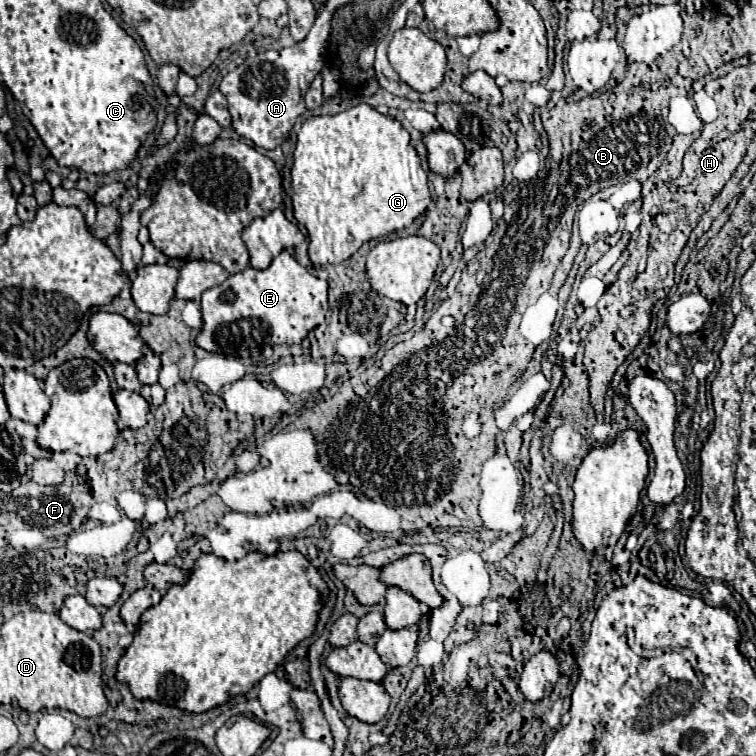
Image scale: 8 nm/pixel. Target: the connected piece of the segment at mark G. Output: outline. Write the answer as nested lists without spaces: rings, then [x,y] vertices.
[[[359,103],[337,115],[309,117],[297,133],[291,177],[293,215],[297,223],[307,227],[309,257],[317,265],[341,263],[369,239],[385,237],[409,227],[431,203],[427,173],[411,145],[409,133],[397,119],[381,115],[367,103]]]

